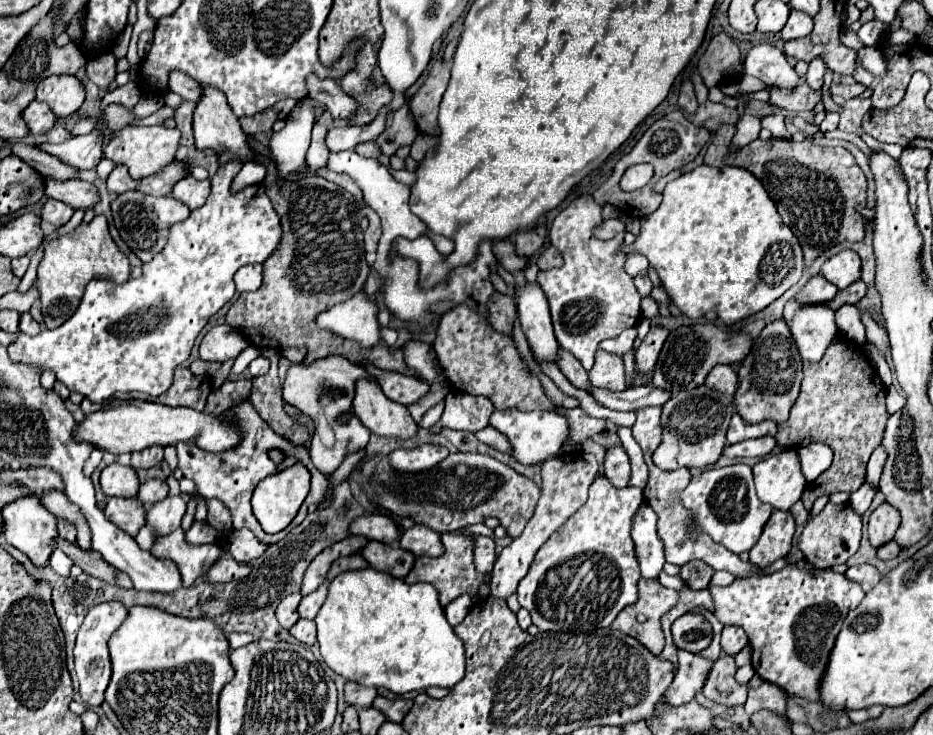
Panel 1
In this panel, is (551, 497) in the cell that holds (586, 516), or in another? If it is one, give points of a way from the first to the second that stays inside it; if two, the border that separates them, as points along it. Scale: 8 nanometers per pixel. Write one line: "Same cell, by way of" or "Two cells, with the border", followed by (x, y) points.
Two cells, with the border (548, 541), (548, 538), (551, 538), (552, 534), (555, 534), (568, 521), (568, 518), (573, 516), (587, 502), (590, 486), (597, 477)

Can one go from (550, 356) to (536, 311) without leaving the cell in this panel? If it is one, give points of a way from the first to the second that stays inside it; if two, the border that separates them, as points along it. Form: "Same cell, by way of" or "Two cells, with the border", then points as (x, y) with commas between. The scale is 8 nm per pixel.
Same cell, by way of (548, 351)

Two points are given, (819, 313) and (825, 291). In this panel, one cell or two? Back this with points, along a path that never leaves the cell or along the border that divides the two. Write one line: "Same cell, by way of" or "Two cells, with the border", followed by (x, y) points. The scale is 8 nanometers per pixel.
Two cells, with the border (789, 323), (794, 319), (796, 312), (800, 310), (800, 308), (812, 304), (827, 304)

